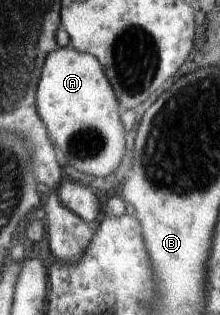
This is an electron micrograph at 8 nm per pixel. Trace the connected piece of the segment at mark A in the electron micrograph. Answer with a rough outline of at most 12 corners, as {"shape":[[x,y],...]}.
{"shape":[[48,53],[36,108],[71,167],[105,177],[125,157],[103,66]]}

